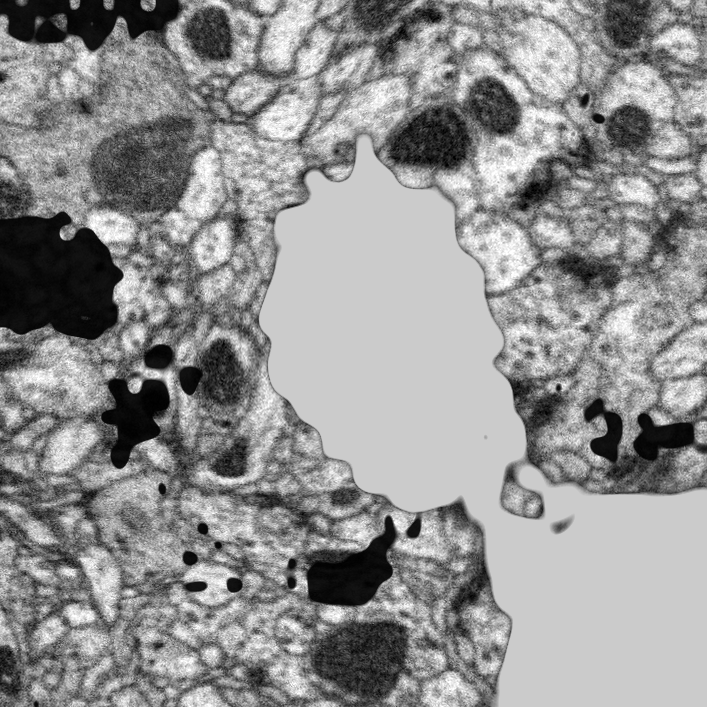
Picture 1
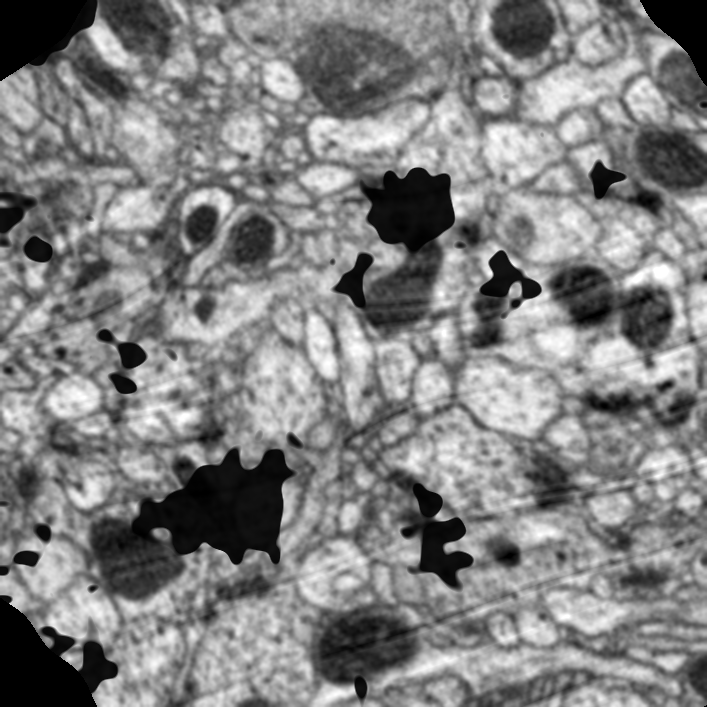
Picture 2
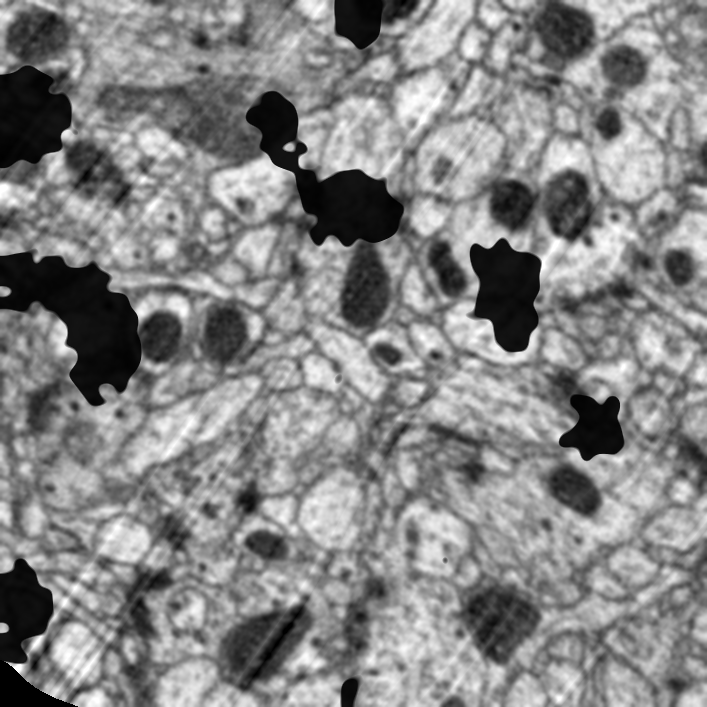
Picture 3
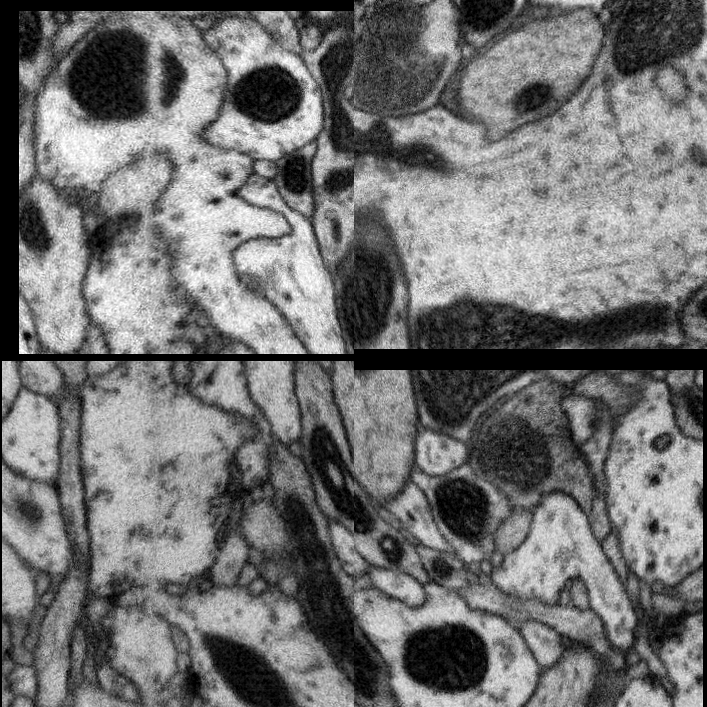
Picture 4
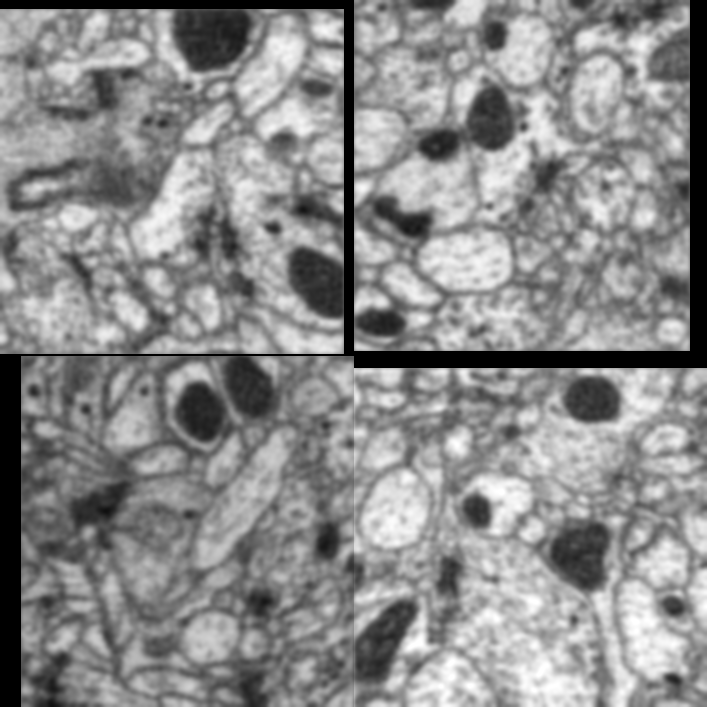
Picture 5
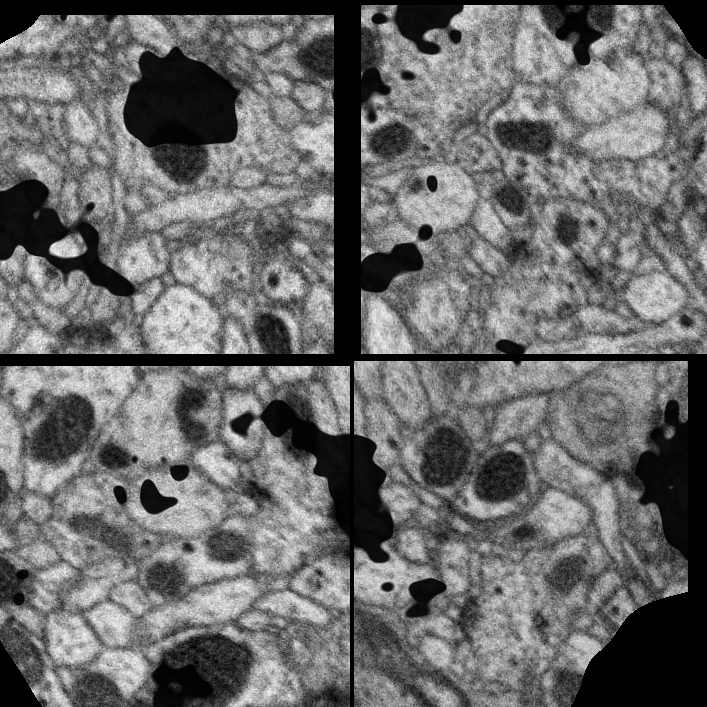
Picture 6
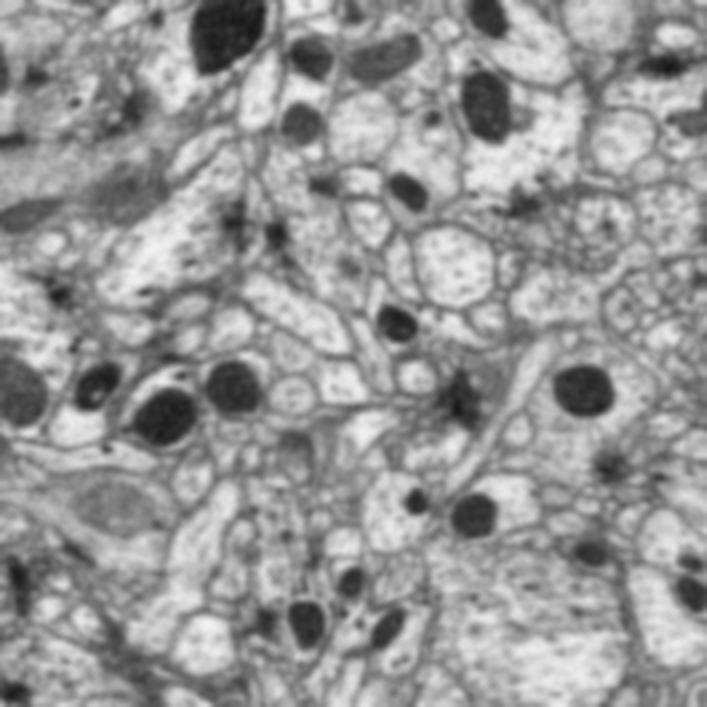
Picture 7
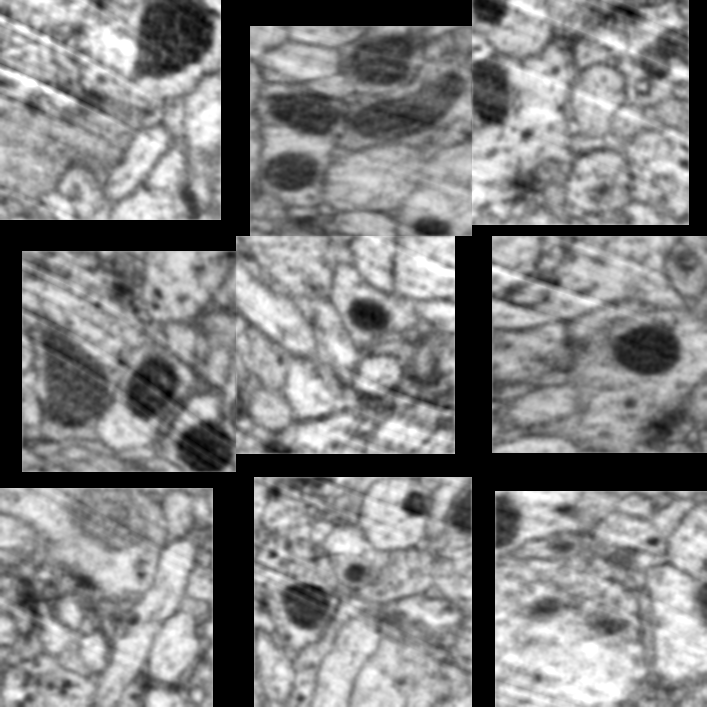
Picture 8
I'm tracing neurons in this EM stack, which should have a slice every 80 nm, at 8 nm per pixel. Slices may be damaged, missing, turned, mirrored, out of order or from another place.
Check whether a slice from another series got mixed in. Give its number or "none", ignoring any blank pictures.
4

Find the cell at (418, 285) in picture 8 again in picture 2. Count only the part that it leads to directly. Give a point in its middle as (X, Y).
(510, 400)

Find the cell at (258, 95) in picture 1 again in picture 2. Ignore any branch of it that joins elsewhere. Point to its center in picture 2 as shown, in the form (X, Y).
(491, 96)

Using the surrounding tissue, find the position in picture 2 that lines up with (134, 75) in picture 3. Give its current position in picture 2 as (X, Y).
(290, 3)

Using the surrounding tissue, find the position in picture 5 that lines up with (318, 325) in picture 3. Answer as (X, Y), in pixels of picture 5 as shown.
(296, 338)

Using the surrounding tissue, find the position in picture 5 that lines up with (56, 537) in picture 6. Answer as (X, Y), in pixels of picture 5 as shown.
(426, 52)

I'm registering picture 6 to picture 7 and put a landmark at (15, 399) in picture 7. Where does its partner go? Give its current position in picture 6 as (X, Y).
(575, 578)

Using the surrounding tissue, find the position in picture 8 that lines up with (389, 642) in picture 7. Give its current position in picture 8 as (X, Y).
(397, 630)

